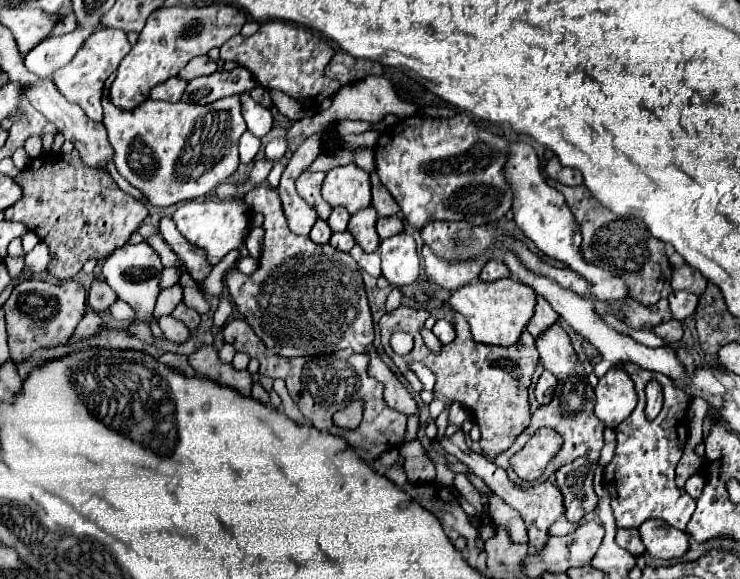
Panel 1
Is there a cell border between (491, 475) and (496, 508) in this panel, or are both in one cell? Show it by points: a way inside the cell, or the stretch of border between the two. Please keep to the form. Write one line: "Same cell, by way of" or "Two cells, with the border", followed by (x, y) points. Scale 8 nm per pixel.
Two cells, with the border (459, 462), (469, 467), (471, 472), (481, 478), (499, 498), (502, 498), (520, 514), (528, 532), (528, 544)

